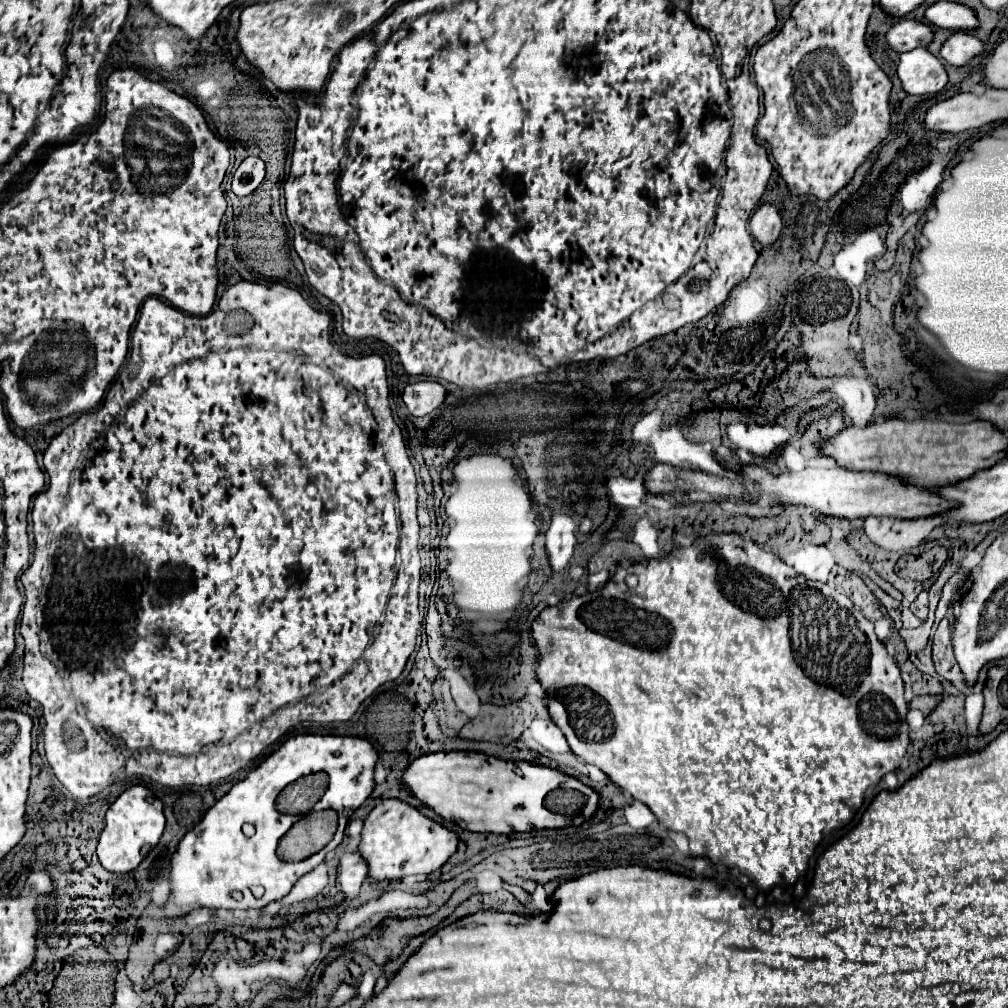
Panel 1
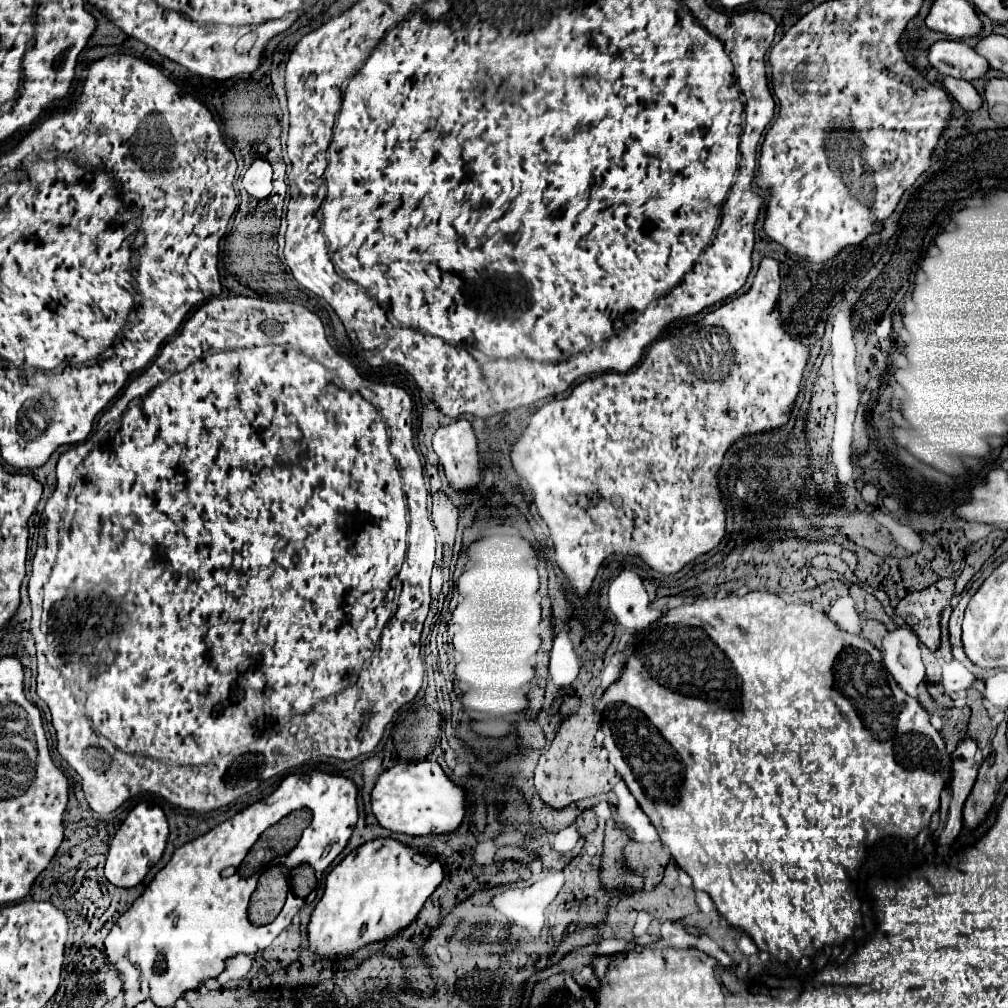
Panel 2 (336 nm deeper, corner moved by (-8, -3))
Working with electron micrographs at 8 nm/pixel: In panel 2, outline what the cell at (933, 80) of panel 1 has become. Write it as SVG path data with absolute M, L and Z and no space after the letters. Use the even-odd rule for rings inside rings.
M942 77L942 87L946 89L946 93L966 111L976 111L982 105L982 97L978 95L978 91L972 87L970 81L962 81L962 79L952 79L952 77Z

